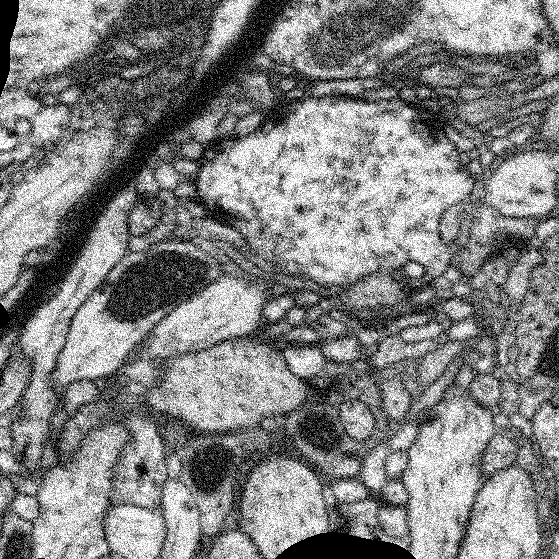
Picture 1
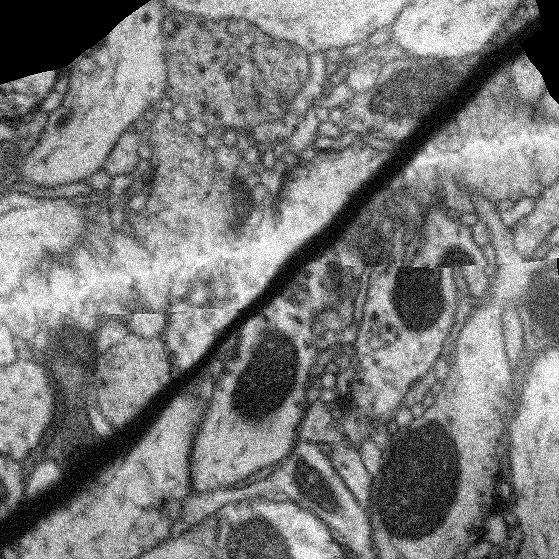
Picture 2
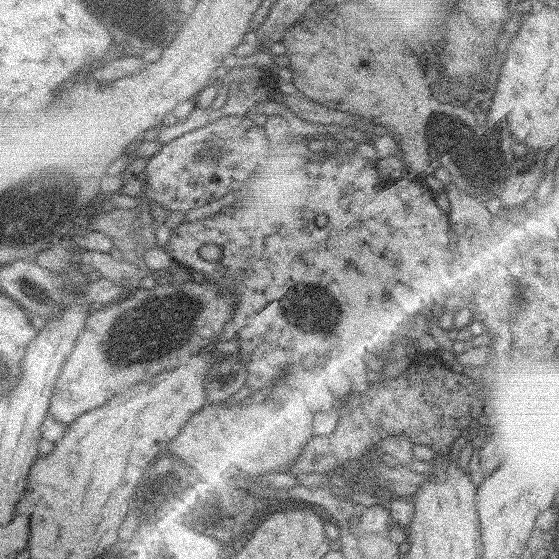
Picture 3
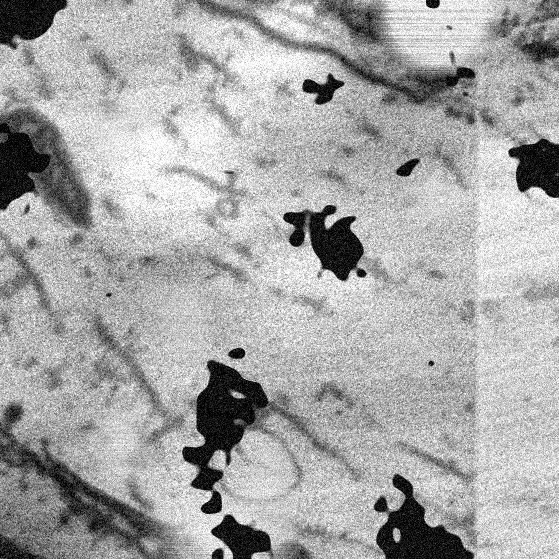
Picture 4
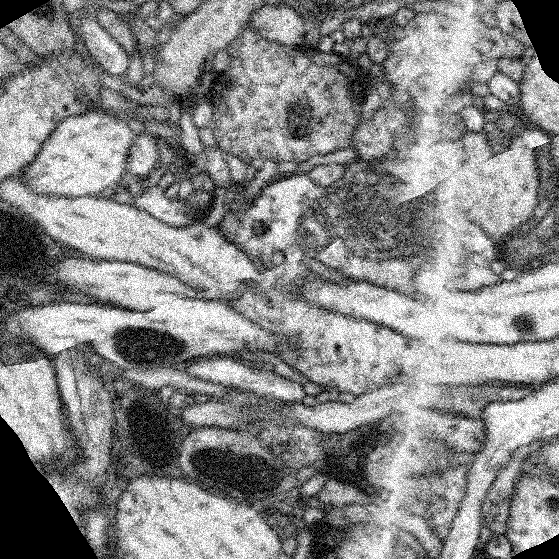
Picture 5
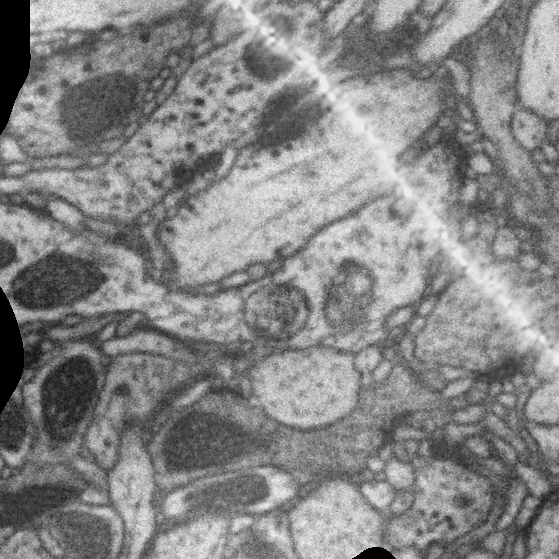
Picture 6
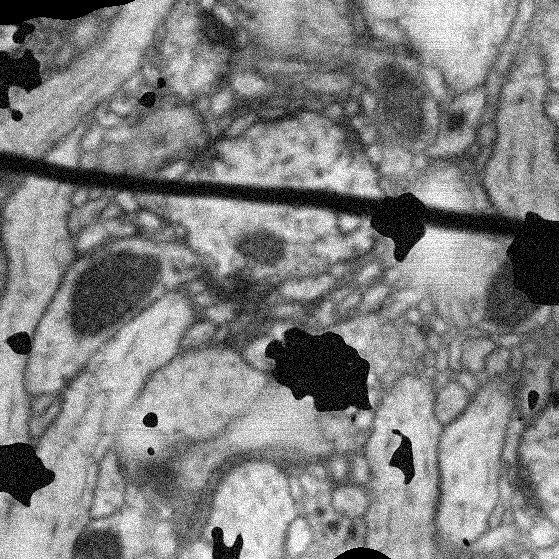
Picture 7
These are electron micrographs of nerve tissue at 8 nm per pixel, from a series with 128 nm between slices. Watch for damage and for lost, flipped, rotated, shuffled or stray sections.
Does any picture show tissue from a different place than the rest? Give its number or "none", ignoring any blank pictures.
4

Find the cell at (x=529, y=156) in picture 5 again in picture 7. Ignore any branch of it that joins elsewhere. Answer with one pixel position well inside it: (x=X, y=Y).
(x=204, y=390)

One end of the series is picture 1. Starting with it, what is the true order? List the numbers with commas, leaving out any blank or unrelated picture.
1, 7, 3, 2, 6, 5

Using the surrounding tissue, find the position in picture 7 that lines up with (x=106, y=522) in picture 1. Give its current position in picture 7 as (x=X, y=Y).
(x=78, y=542)

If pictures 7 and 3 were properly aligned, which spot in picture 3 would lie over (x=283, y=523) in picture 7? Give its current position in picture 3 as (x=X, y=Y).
(x=314, y=555)

